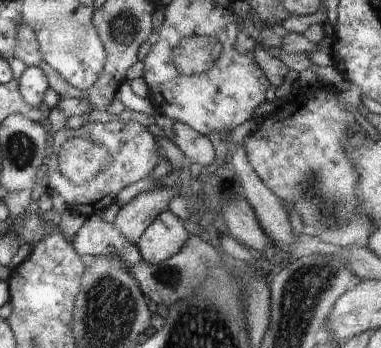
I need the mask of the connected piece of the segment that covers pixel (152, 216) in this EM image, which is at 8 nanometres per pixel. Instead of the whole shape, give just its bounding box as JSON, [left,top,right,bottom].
[113,171,182,244]

